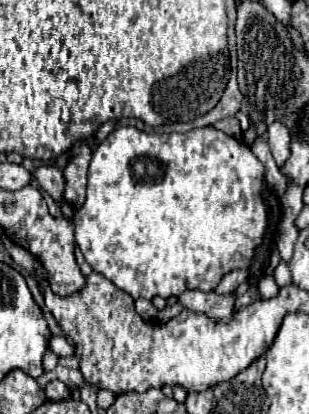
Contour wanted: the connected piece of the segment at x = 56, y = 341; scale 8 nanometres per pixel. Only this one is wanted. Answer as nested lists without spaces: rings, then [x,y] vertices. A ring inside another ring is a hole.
[[[52,336],[52,338],[50,338],[50,350],[52,350],[56,356],[72,356],[72,354],[74,354],[74,348],[66,342],[64,336]]]

